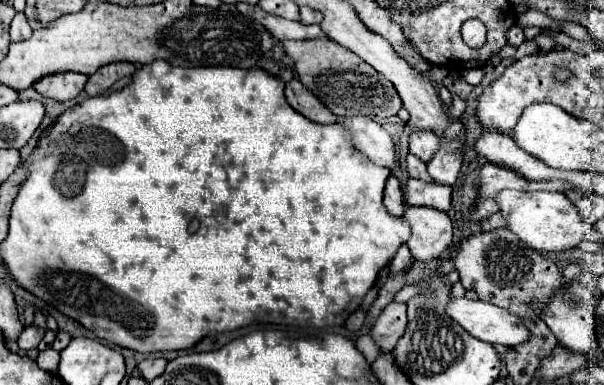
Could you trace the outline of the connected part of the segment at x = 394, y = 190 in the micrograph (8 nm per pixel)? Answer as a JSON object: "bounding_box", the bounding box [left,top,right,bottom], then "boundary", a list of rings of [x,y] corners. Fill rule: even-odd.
{"bounding_box":[383,176,403,216],"boundary":[[[389,176],[387,184],[385,184],[383,204],[385,204],[385,208],[387,208],[393,216],[401,216],[401,214],[403,214],[403,194],[401,194],[399,180],[397,180],[395,176]]]}

